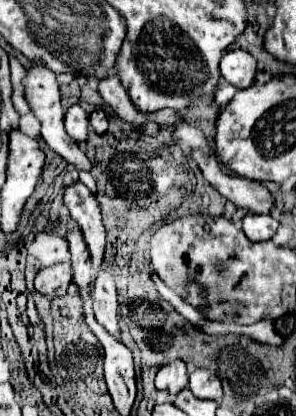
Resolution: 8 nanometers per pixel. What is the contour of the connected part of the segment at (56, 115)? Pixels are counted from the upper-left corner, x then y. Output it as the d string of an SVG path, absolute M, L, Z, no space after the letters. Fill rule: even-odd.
M32 65L32 69L26 71L24 87L26 87L26 101L30 103L34 115L42 121L40 137L46 141L46 145L50 149L54 149L56 153L60 153L78 171L90 171L92 169L92 161L86 157L84 151L80 151L78 143L72 141L68 137L68 133L64 131L64 113L62 113L62 107L60 107L60 89L58 89L54 73L50 73L50 69L38 69L38 65Z

